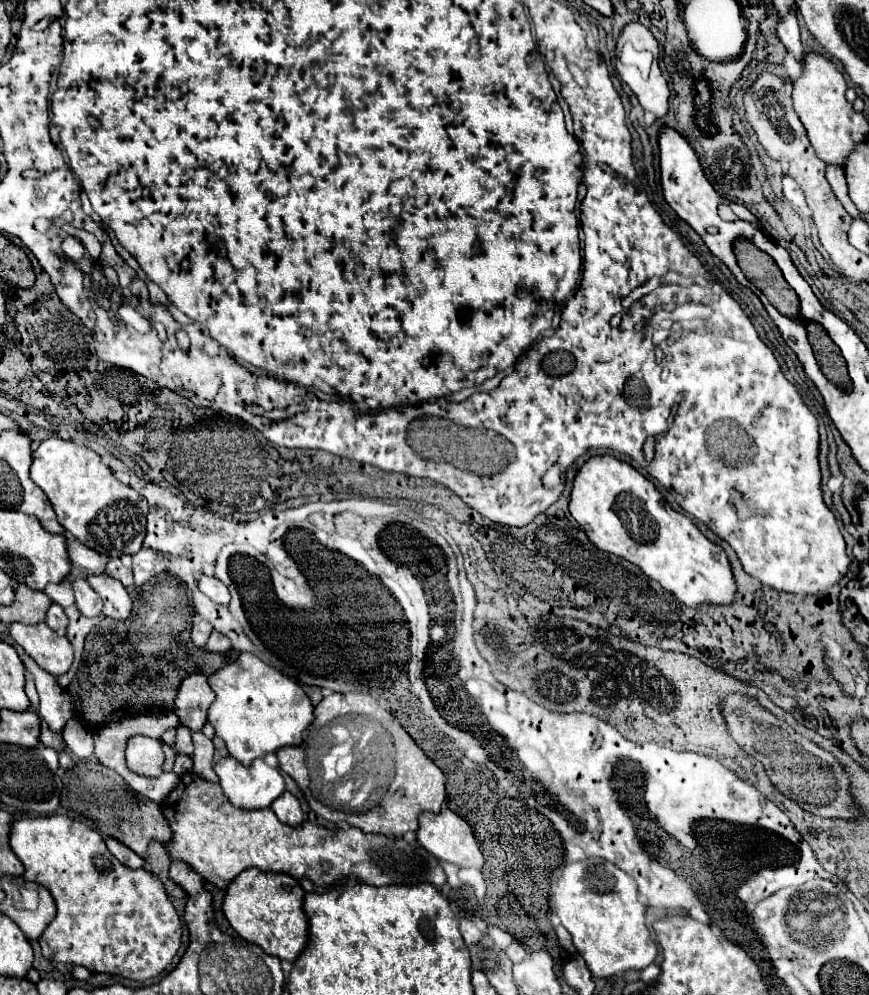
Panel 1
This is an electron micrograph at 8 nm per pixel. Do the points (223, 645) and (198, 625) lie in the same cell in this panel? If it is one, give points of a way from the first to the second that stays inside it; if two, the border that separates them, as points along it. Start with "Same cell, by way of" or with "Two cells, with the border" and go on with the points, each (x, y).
Two cells, with the border (205, 648), (207, 640), (209, 639), (209, 636), (211, 635), (211, 632), (214, 629)

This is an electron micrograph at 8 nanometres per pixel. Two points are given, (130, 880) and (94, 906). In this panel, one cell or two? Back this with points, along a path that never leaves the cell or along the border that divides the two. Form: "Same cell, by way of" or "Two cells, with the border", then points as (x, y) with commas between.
Same cell, by way of (125, 882)

